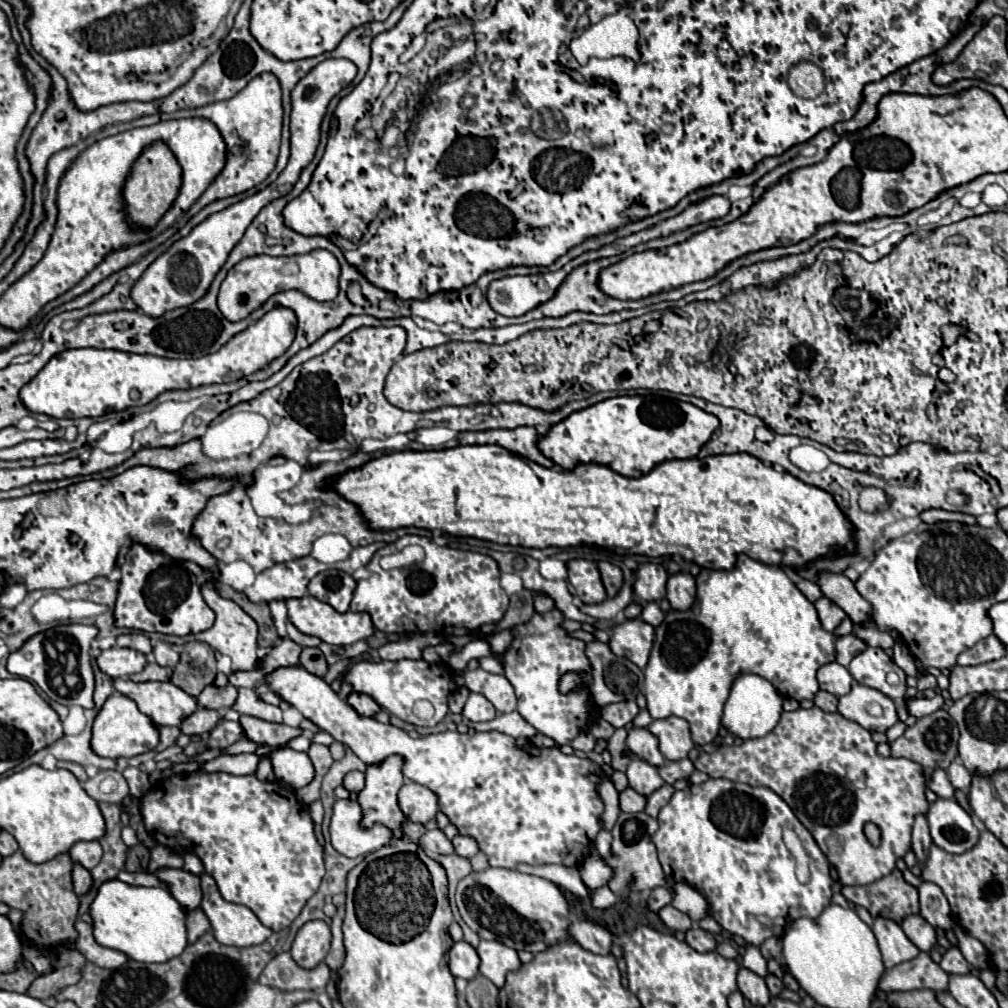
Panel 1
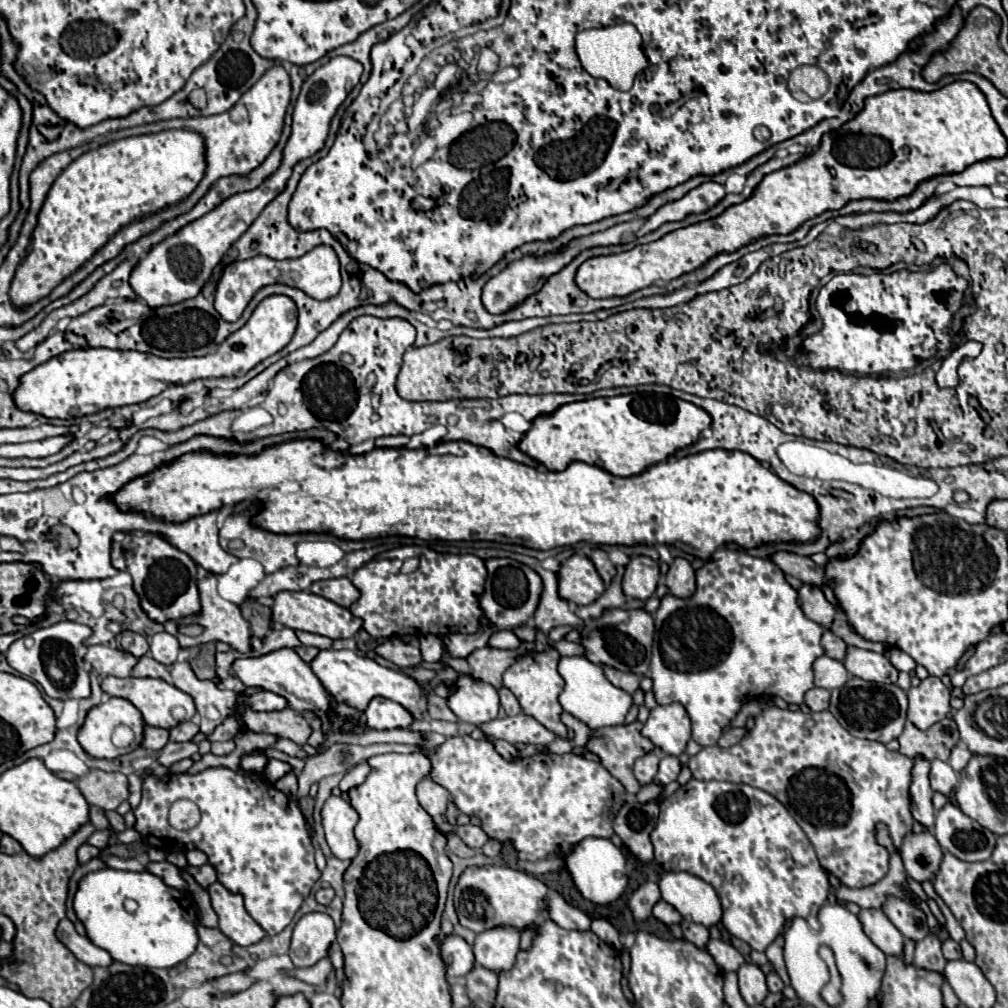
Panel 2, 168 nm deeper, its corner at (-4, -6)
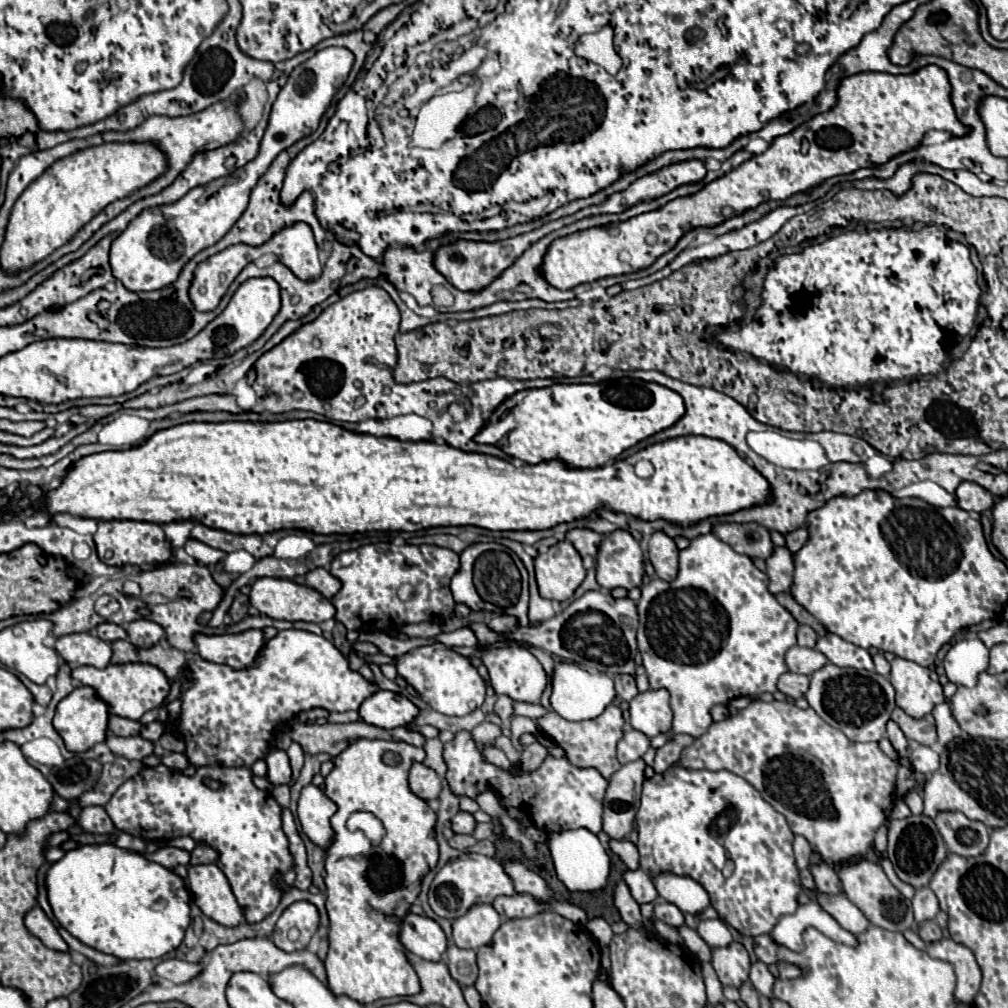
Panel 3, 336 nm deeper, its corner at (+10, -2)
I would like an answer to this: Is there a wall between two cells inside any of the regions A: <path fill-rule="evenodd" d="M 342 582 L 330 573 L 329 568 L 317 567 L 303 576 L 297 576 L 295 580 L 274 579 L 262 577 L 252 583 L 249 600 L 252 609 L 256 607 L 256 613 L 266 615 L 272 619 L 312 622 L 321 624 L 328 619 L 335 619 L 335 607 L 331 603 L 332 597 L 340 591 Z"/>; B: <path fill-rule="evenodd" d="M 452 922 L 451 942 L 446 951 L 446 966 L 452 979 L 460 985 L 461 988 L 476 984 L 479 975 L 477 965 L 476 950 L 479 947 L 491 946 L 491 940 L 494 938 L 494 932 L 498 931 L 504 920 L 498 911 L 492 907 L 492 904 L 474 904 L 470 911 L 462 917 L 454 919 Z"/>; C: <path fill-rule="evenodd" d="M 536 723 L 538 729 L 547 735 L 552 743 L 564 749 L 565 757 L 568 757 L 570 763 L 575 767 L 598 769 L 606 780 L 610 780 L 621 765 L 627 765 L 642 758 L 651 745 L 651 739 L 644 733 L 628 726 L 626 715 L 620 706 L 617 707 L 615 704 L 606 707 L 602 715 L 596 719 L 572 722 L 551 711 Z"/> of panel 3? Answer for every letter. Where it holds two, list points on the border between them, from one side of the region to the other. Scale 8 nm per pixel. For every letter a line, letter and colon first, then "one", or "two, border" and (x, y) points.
A: two, border (294, 581), (317, 590), (330, 600)
B: two, border (450, 942), (461, 948), (469, 948), (475, 951)
C: two, border (626, 723), (623, 728), (623, 734), (616, 745), (616, 757), (621, 764)

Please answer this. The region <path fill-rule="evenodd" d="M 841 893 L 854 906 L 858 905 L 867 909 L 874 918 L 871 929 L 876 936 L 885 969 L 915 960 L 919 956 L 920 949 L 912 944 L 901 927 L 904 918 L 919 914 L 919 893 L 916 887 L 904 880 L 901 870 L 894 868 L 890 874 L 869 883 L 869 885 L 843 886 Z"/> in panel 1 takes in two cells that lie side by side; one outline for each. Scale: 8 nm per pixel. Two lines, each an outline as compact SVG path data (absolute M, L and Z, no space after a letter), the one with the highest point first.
M897 868L869 885L843 886L841 893L854 906L867 909L873 918L886 918L900 926L904 918L919 914L917 888L907 883Z
M882 917L874 918L873 923L871 929L876 936L885 969L915 960L919 956L920 949L906 937L900 925Z

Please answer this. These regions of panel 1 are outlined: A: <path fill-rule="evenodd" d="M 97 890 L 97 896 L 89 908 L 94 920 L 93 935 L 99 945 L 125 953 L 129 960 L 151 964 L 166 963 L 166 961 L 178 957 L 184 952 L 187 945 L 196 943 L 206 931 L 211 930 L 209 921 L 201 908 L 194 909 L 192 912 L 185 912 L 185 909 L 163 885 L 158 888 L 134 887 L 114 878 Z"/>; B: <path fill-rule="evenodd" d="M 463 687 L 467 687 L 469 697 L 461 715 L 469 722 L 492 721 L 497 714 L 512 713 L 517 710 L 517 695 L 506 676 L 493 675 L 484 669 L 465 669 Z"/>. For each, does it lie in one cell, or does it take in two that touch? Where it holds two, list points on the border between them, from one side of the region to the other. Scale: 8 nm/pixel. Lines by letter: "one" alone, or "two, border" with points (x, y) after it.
A: two, border (187, 912), (184, 924), (186, 927), (186, 940), (189, 943)
B: two, border (469, 692), (479, 692), (495, 708), (497, 713)

